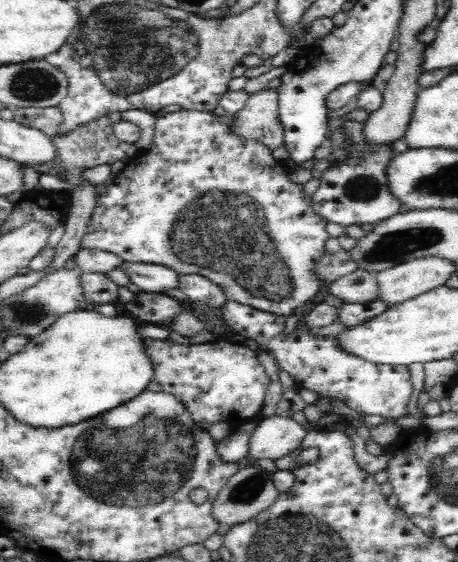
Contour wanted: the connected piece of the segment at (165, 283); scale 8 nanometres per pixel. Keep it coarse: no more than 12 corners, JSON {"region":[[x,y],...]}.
{"region":[[131,263],[121,268],[145,292],[163,293],[179,274],[163,265]]}

